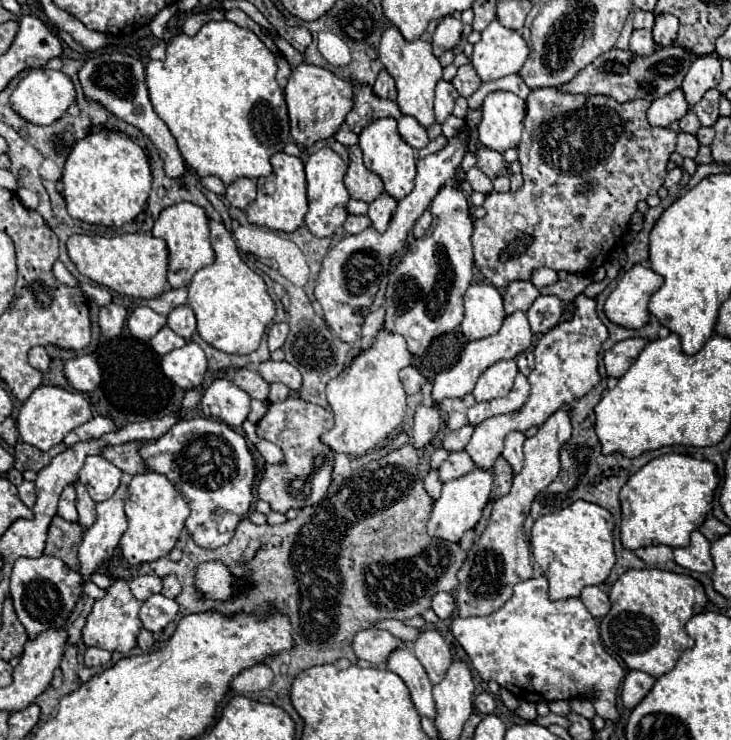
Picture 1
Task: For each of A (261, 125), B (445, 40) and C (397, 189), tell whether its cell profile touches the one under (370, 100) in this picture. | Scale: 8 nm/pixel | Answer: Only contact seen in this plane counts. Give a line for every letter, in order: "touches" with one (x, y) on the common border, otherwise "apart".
A: apart
B: apart
C: touches (375, 120)

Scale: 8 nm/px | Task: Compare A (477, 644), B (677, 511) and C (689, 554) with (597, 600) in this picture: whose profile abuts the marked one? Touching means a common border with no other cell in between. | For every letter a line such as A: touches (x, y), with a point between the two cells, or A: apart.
A: touches (587, 609)
B: apart
C: apart

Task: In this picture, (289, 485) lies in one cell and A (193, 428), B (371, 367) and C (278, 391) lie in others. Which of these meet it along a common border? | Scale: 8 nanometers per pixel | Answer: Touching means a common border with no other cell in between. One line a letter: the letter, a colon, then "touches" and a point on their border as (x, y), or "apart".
A: touches (256, 485)
B: touches (327, 431)
C: touches (280, 400)

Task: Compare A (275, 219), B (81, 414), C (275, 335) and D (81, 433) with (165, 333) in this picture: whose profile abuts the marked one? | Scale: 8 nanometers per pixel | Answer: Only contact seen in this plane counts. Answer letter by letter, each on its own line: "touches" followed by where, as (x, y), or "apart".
A: apart
B: apart
C: apart
D: apart

